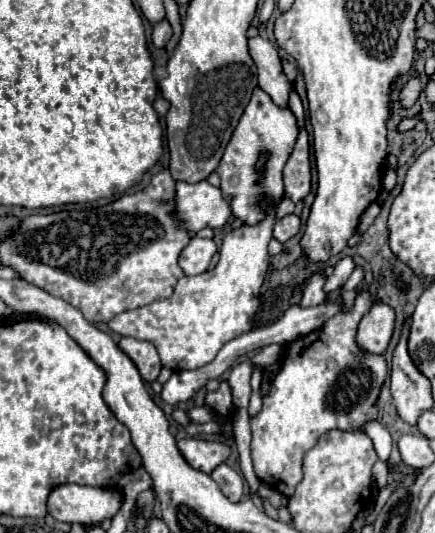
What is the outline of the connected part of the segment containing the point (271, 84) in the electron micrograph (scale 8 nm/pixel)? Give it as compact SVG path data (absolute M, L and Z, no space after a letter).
M255 36L249 40L249 54L259 70L259 88L263 88L277 106L285 108L291 82L283 72L277 48L269 40Z

